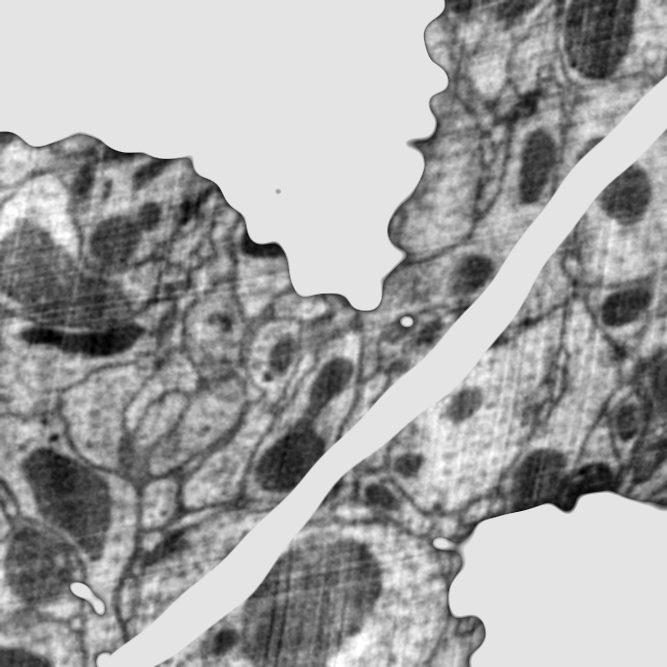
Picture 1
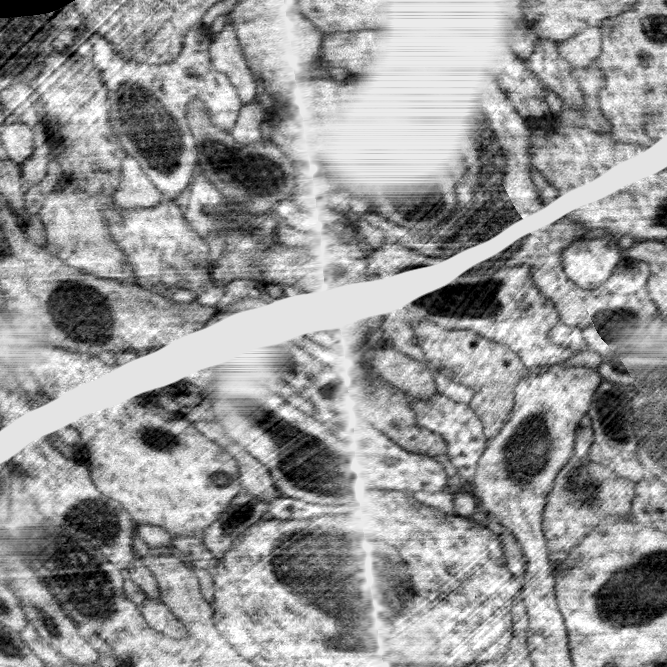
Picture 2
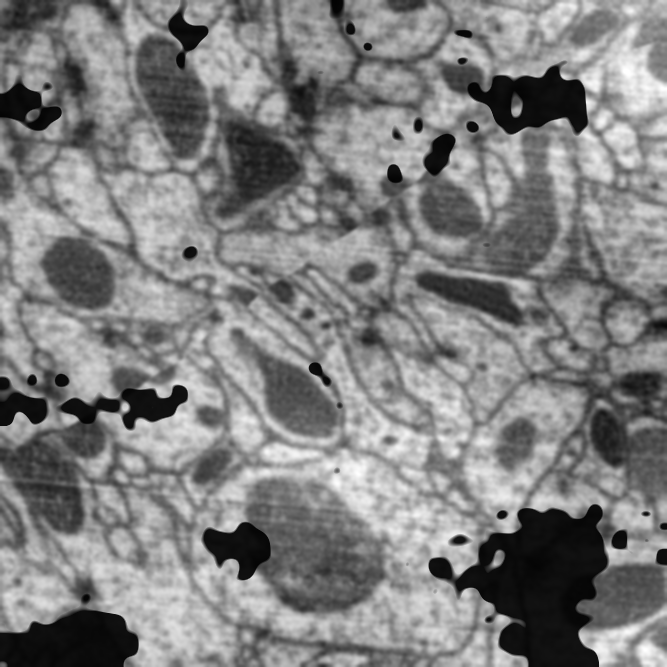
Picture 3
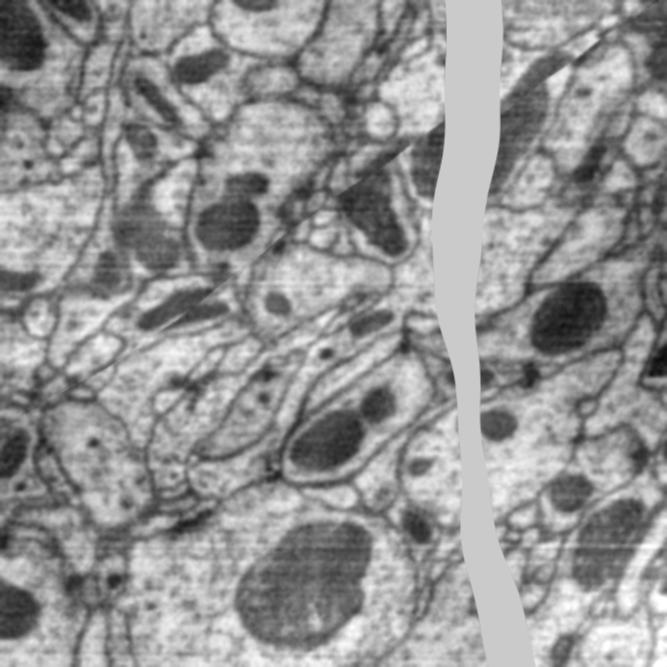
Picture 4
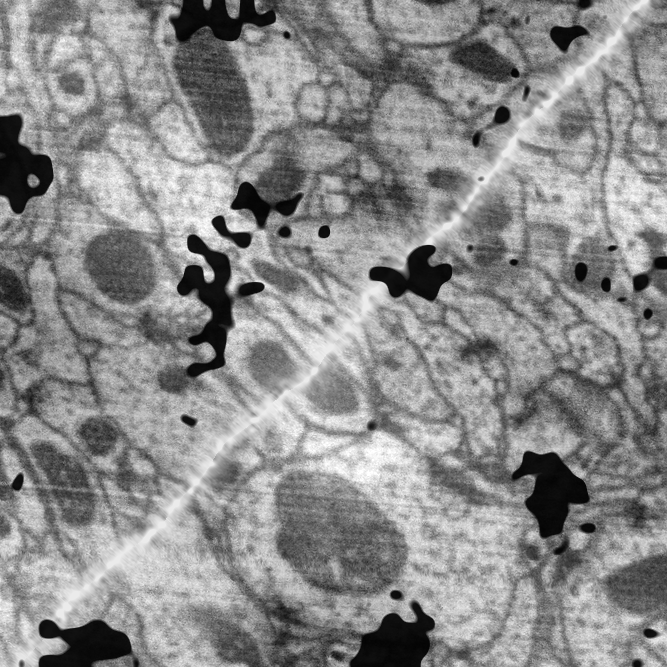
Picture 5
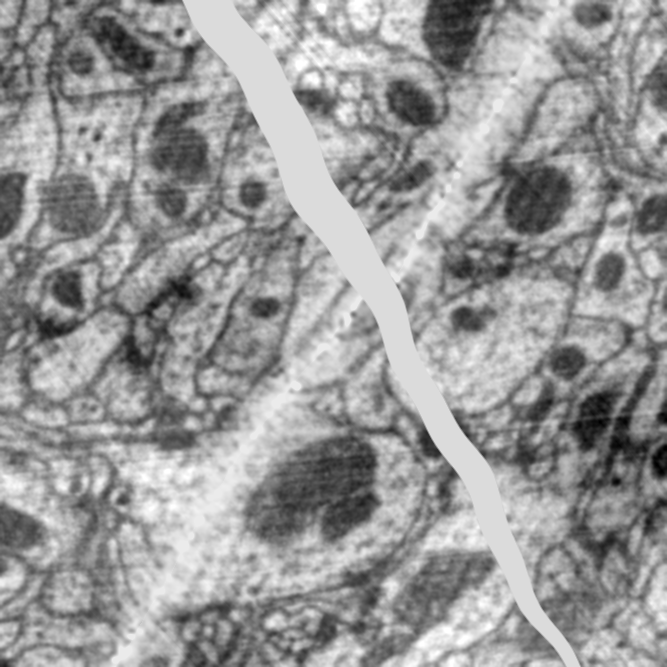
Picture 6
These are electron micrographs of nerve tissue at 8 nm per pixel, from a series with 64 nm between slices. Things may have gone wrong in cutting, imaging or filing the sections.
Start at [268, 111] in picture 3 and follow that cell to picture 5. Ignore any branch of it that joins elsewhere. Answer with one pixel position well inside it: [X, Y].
[314, 102]

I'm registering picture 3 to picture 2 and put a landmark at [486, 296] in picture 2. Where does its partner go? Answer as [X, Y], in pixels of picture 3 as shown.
[499, 296]

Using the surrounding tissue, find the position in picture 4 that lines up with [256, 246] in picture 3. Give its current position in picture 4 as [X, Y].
[362, 275]

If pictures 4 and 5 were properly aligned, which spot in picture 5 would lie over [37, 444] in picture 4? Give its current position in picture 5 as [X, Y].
[613, 420]

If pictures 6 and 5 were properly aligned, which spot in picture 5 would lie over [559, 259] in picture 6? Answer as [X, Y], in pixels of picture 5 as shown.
[101, 327]

